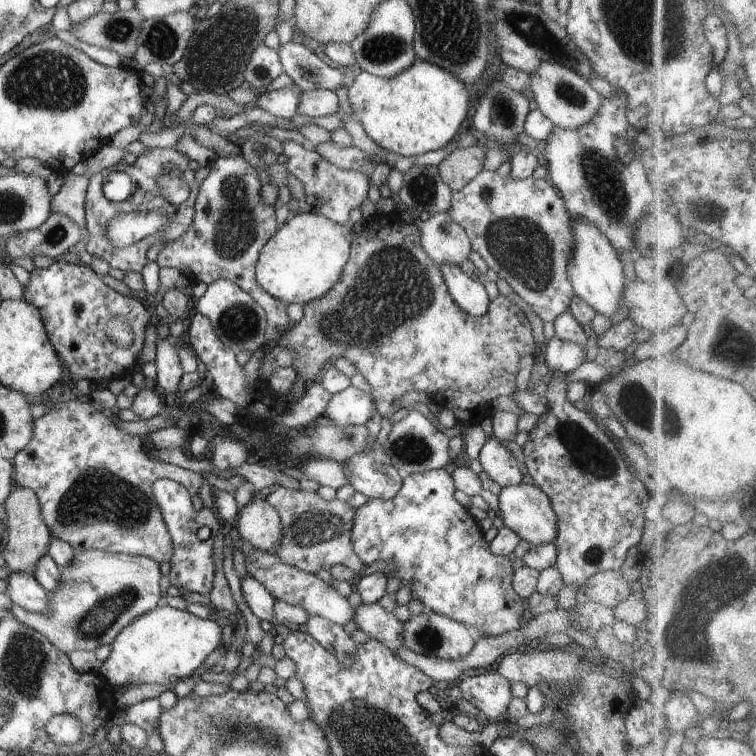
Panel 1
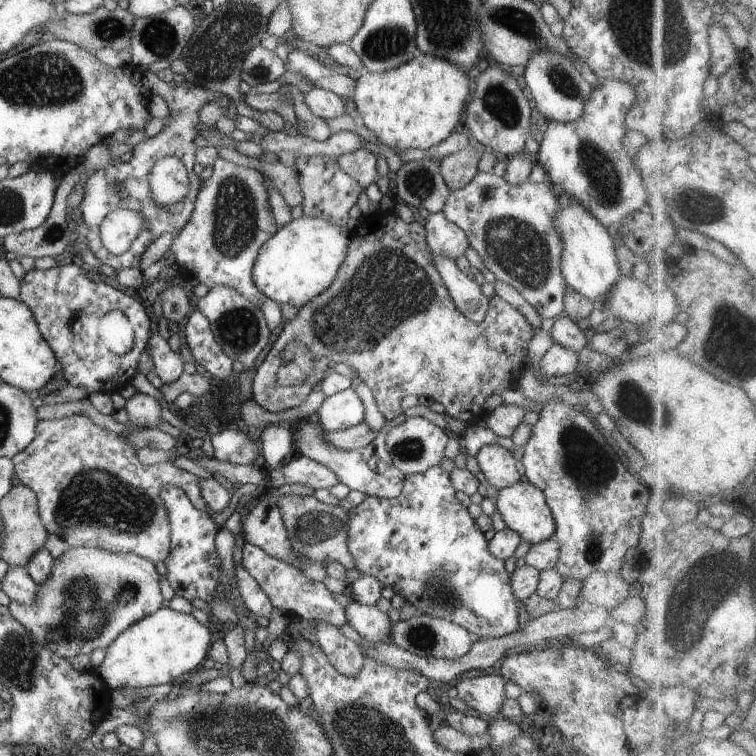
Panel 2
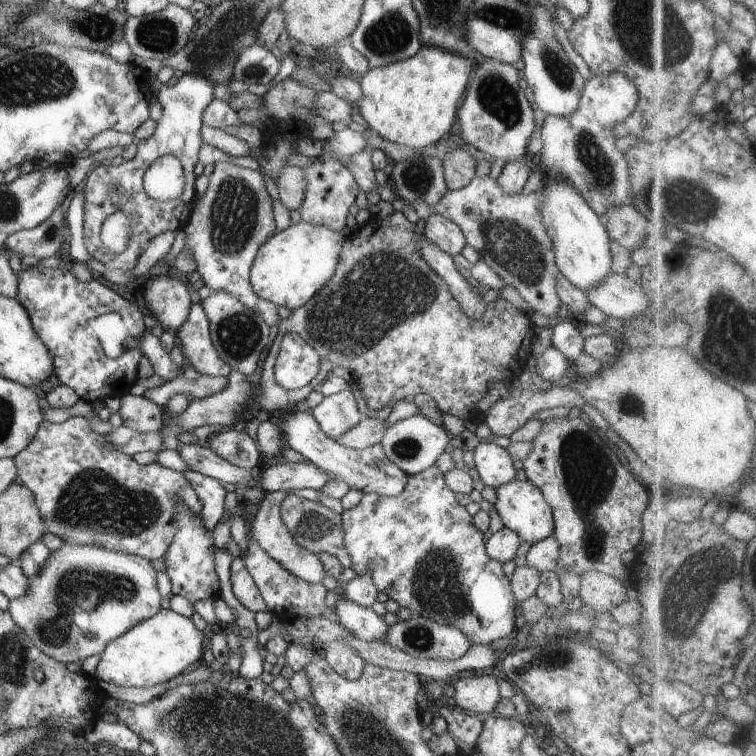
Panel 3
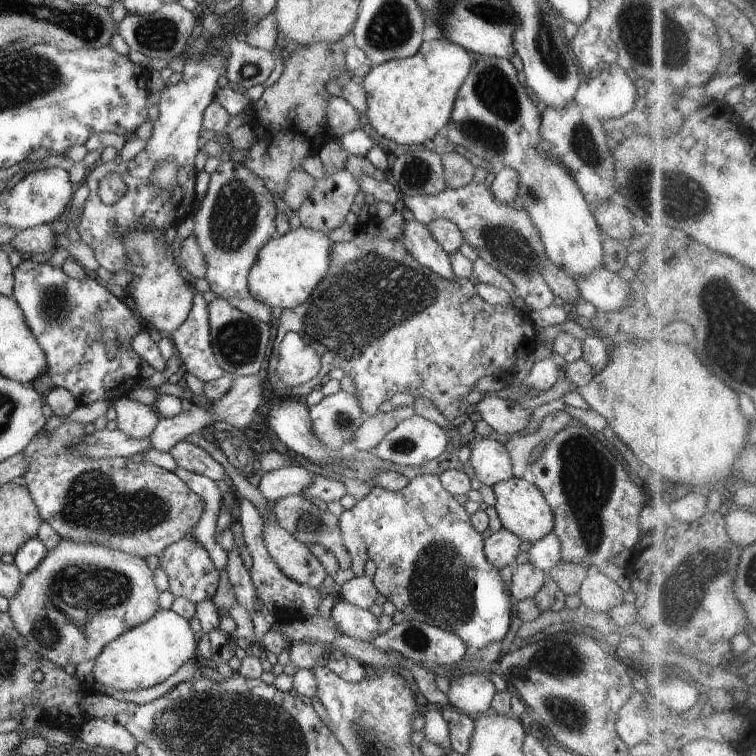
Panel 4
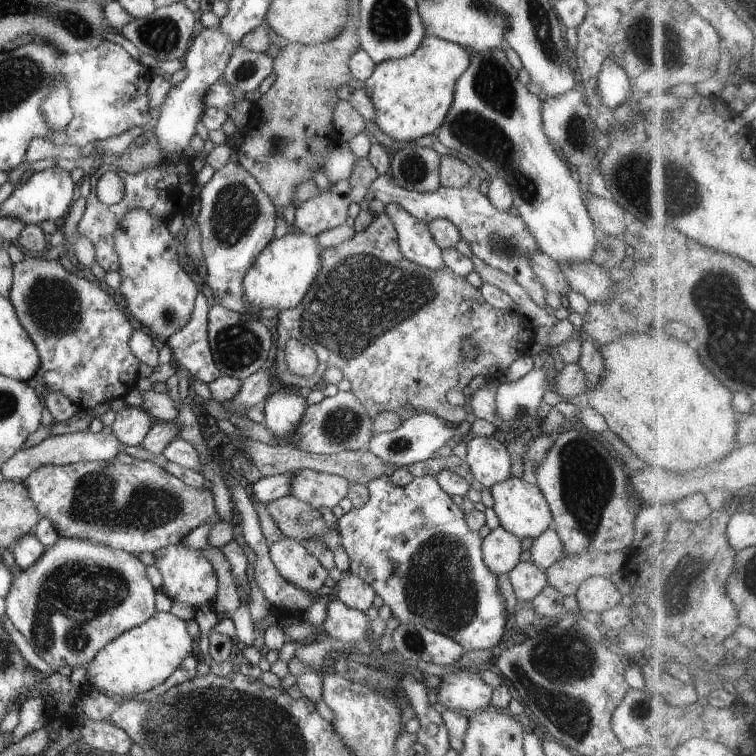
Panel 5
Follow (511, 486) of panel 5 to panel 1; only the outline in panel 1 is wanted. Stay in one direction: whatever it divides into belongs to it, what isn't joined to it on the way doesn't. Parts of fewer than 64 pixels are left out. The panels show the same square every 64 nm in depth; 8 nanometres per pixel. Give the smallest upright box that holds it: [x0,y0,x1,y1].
[498,484,558,546]

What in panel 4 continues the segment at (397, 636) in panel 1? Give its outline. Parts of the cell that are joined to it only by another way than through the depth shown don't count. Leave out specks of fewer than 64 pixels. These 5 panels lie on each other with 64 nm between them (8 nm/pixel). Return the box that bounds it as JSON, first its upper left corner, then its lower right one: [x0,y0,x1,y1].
[330,598,380,641]

